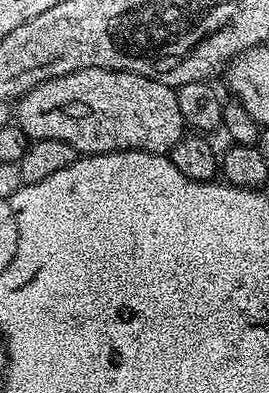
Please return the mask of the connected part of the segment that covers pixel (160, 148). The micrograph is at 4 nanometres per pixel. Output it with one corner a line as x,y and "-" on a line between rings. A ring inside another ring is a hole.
86,68
79,70
73,74
67,74
61,78
52,78
49,82
42,82
35,86
33,90
27,94
20,95
16,106
16,118
21,130
25,131
32,140
45,138
46,140
62,140
66,144
70,144
70,148
74,148
77,155
87,156
90,154
105,154
106,152
118,152
119,150
145,150
146,152
154,152
155,154
168,154
174,148
174,144
178,144
178,140
183,138
186,133
184,117
178,108
178,100
176,99
175,89
166,84
162,84
158,80
150,80
141,74
131,74
125,70
99,70
98,68

